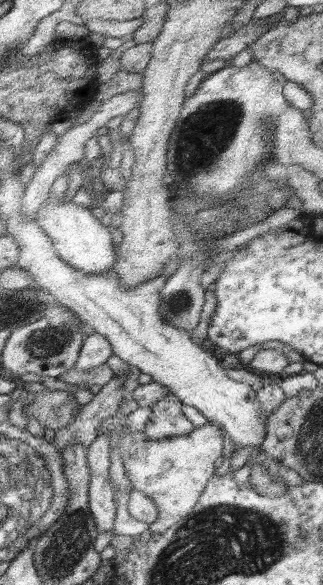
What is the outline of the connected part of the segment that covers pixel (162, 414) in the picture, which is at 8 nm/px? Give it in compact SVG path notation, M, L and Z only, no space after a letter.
M172 393L149 405L152 414L144 427L144 431L142 431L144 437L154 441L188 435L194 431L195 427L184 415L182 405L183 403Z

